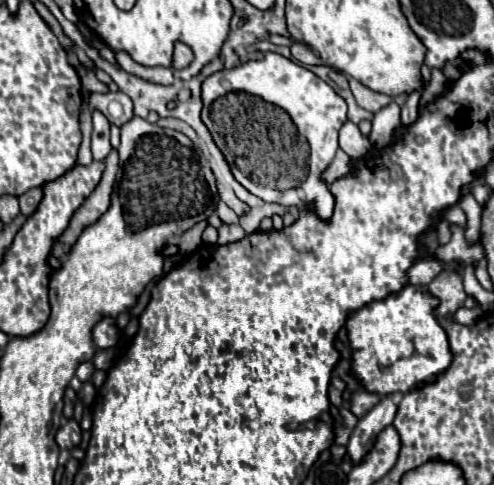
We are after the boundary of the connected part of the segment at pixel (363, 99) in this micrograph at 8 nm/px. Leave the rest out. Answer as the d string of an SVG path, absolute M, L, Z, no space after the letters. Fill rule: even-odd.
M350 77L348 81L350 81L350 89L352 89L352 93L354 93L356 103L358 103L362 109L366 109L366 111L376 113L376 111L380 111L382 107L386 107L386 105L392 101L388 95L376 93L376 91L368 89L366 85L362 85L360 81L352 79L352 77Z

